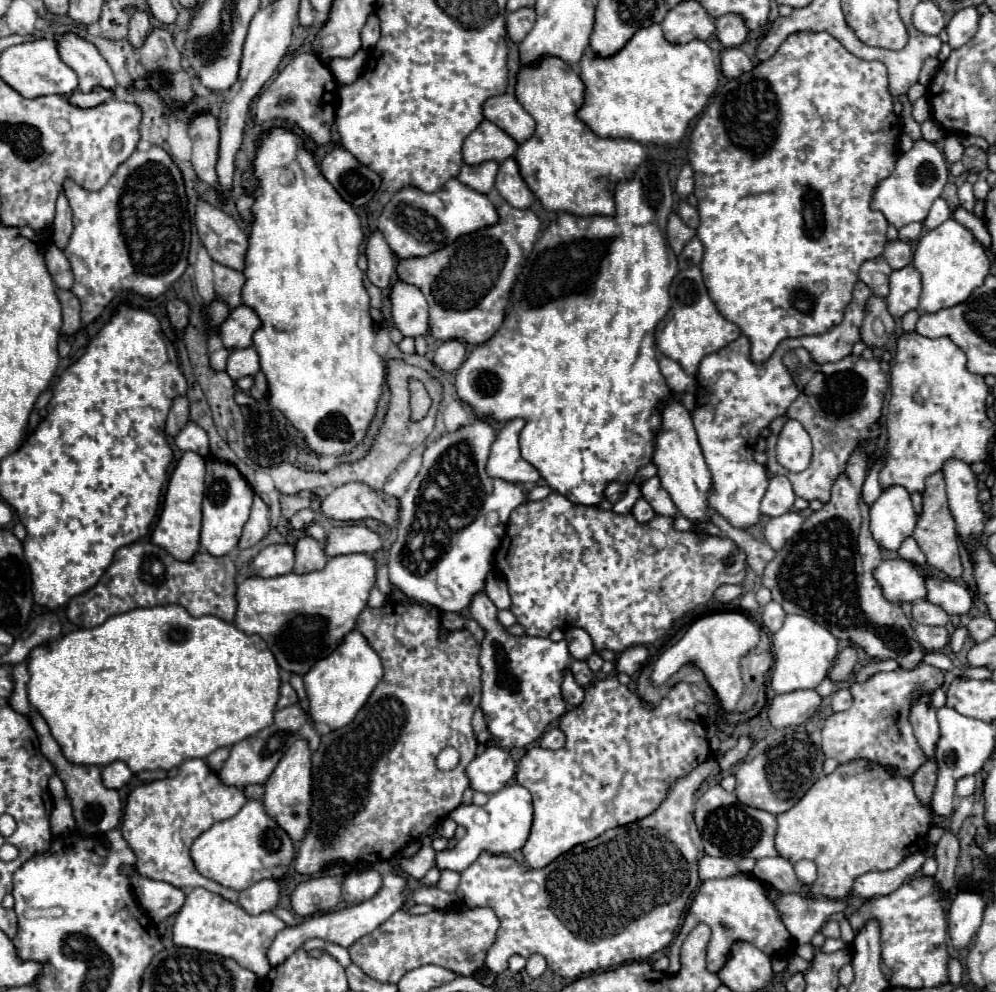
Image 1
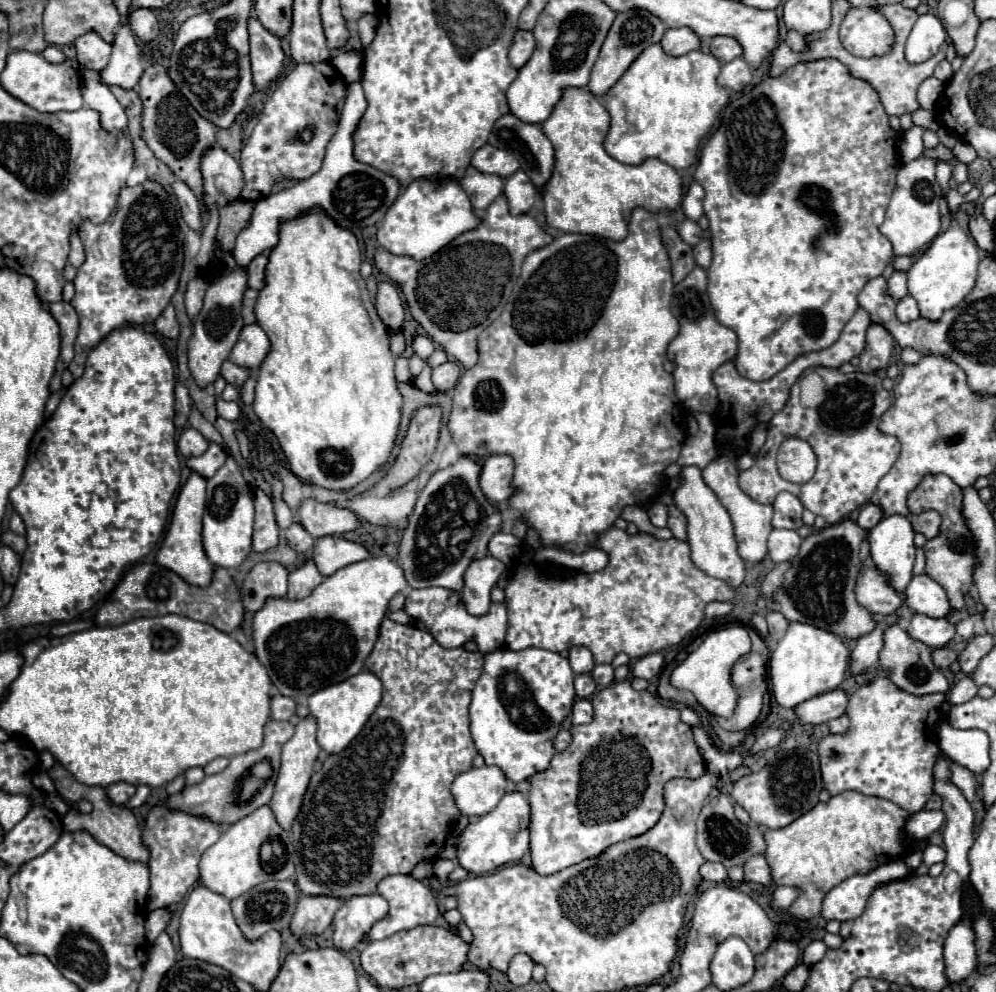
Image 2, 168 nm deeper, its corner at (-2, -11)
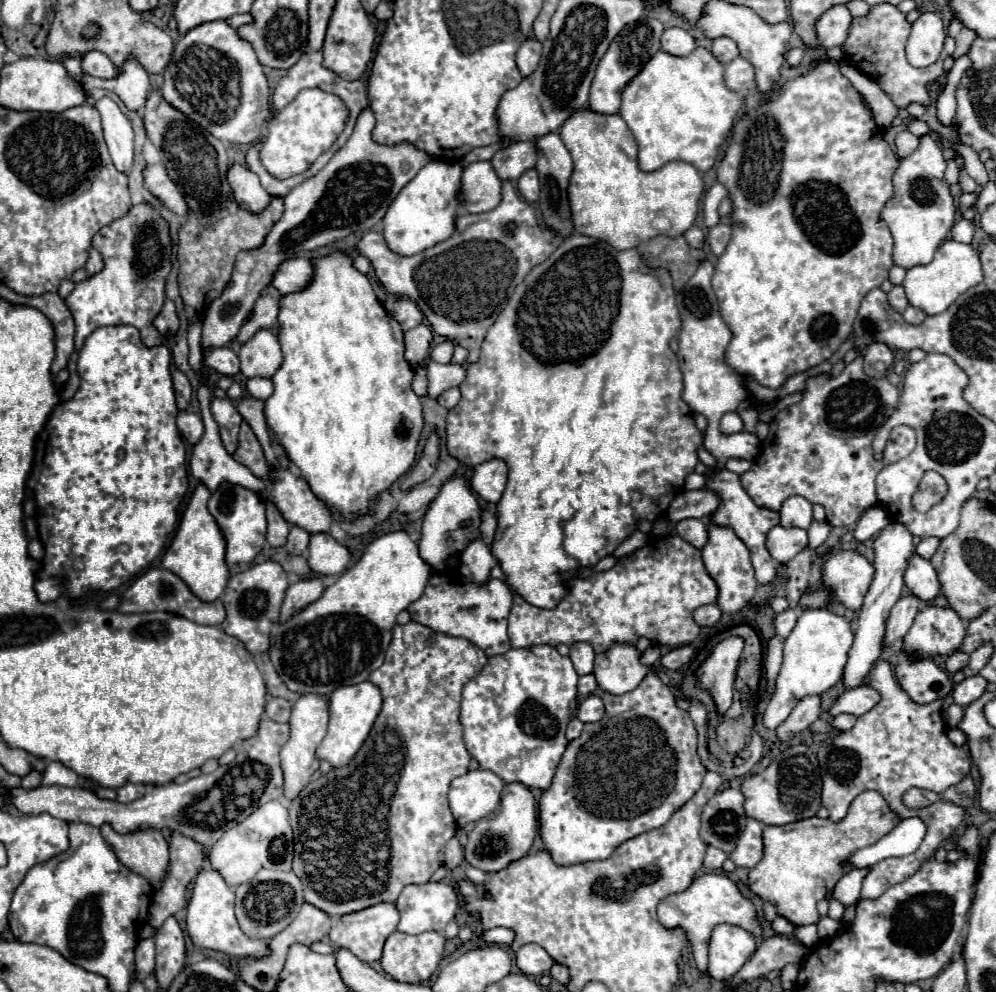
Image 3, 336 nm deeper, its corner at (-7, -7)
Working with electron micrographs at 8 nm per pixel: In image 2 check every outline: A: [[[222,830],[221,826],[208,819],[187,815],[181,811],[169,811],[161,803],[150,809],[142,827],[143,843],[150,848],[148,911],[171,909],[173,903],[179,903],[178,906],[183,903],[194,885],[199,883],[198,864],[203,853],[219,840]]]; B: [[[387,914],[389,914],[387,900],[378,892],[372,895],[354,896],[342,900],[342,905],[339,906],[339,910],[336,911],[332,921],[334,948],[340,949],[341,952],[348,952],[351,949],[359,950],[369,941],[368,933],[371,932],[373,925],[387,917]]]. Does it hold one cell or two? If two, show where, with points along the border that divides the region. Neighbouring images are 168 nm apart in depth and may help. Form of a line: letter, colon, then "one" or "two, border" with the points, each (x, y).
A: one
B: one

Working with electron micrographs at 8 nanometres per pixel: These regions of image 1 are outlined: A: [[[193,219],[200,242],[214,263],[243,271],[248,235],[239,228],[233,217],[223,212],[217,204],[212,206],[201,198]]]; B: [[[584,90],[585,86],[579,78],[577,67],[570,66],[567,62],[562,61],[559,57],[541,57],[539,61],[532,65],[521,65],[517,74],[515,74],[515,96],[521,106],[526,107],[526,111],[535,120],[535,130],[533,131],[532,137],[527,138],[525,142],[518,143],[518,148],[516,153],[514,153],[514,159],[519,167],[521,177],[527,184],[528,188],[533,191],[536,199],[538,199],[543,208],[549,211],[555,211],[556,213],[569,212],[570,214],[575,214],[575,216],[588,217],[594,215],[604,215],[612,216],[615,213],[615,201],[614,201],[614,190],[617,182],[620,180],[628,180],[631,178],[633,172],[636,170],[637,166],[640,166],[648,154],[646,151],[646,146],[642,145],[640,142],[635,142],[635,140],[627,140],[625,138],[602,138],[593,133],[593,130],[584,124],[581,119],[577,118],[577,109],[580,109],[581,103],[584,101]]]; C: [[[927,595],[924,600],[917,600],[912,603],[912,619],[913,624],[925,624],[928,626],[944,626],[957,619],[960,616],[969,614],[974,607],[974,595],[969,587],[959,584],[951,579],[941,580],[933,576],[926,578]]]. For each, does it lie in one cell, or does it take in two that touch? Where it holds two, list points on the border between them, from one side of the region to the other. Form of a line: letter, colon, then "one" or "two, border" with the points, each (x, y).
A: one
B: one
C: two, border (926, 599), (939, 605), (952, 618)

